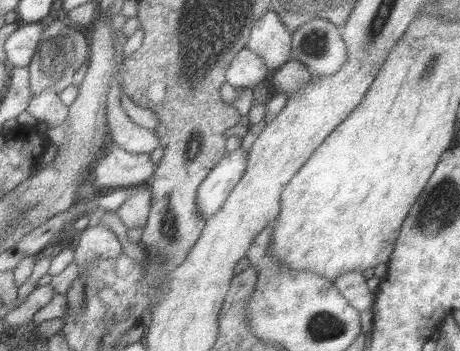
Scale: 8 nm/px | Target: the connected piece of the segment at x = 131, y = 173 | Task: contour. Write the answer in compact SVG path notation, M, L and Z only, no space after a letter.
M110 146L110 150L102 152L98 162L90 170L90 178L96 188L134 188L146 186L152 180L154 170L158 166L152 164L148 154L128 154L122 148Z

